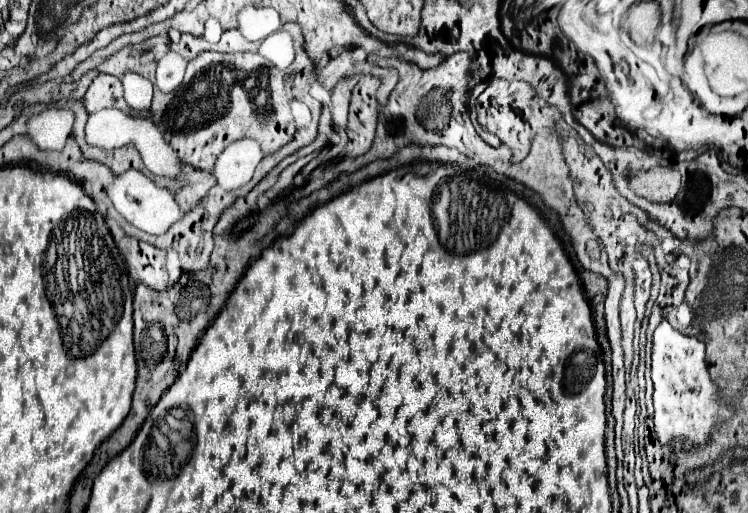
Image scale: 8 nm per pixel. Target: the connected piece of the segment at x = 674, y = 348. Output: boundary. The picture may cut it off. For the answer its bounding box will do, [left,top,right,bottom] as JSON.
[652,320,732,446]

